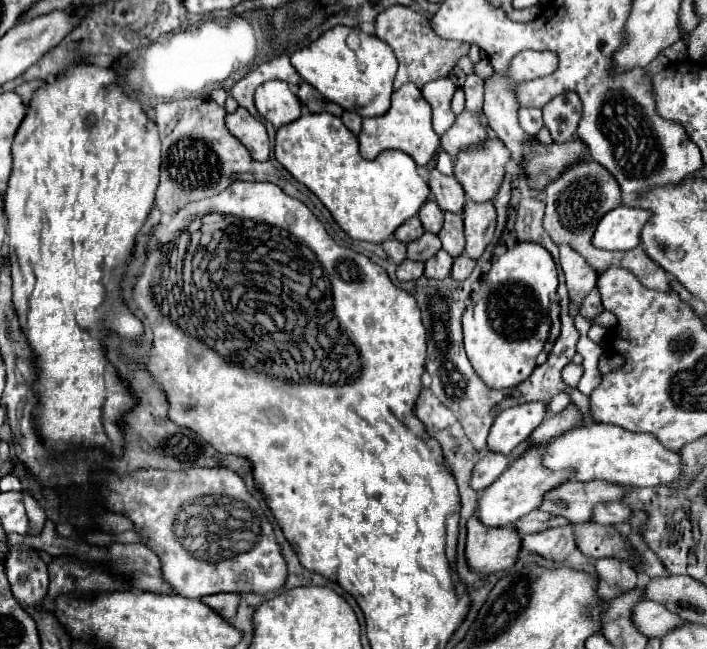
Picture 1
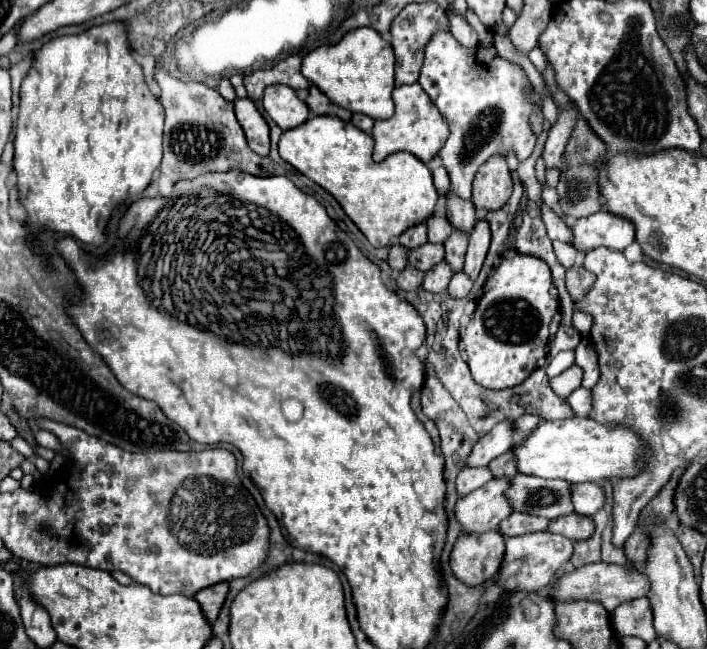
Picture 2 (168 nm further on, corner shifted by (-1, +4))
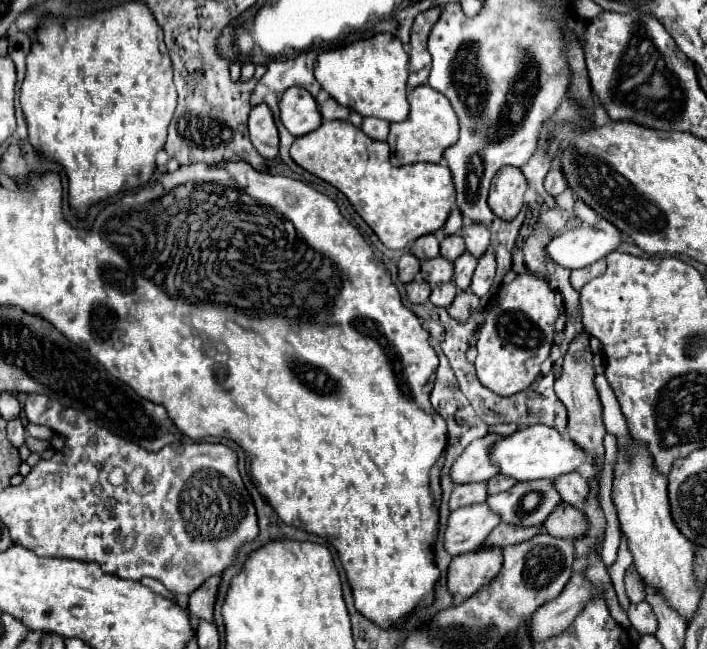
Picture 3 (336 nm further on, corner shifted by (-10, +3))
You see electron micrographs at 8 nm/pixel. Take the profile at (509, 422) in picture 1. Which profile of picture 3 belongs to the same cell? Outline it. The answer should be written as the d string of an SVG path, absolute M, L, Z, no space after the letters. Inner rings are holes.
M490 433L484 439L472 441L452 465L452 471L450 471L452 481L464 485L464 483L488 481L490 477L494 477L498 471L496 467L492 467L492 463L488 463L488 447L492 447L496 439L498 435Z

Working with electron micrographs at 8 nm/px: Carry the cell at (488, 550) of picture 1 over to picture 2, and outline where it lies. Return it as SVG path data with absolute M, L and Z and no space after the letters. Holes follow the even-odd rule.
M501 532L461 534L451 552L451 570L467 586L479 586L499 574L503 556L505 536Z

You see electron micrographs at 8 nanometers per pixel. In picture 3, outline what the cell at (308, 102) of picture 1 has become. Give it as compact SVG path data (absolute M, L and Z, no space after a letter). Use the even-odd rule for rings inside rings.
M328 99L320 105L320 113L322 113L322 119L324 121L332 121L332 119L340 119L340 121L348 121L352 123L354 127L360 127L362 123L362 115L358 115L356 111L348 109L348 107L342 107L340 103L336 103L334 99Z

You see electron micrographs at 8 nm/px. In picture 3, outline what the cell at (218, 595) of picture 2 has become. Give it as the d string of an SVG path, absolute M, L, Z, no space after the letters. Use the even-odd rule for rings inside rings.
M208 577L196 593L188 597L188 611L190 615L196 615L198 619L208 619L212 621L212 611L214 611L214 599L216 599L216 589L218 589L220 577Z

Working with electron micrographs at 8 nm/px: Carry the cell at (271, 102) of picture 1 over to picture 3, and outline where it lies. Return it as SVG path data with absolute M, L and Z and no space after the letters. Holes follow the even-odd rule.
M292 87L282 95L280 119L294 137L312 133L322 123L322 115L318 111L314 97L308 95L308 91L304 91L300 87Z

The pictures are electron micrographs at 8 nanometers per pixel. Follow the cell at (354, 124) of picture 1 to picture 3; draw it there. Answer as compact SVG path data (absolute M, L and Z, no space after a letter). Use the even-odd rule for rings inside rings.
M364 117L362 131L374 141L386 141L390 133L390 123L384 119L376 119L376 117Z

